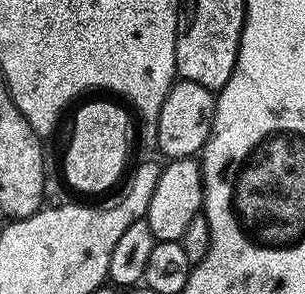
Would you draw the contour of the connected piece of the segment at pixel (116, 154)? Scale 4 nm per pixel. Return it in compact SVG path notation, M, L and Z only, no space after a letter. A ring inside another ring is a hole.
M99 98L103 99L95 99L92 103L80 102L74 108L76 111L75 120L71 123L71 140L67 143L67 152L61 155L61 175L72 192L75 190L84 191L87 195L99 195L109 190L119 178L122 180L128 170L127 154L131 151L128 108L110 98Z

